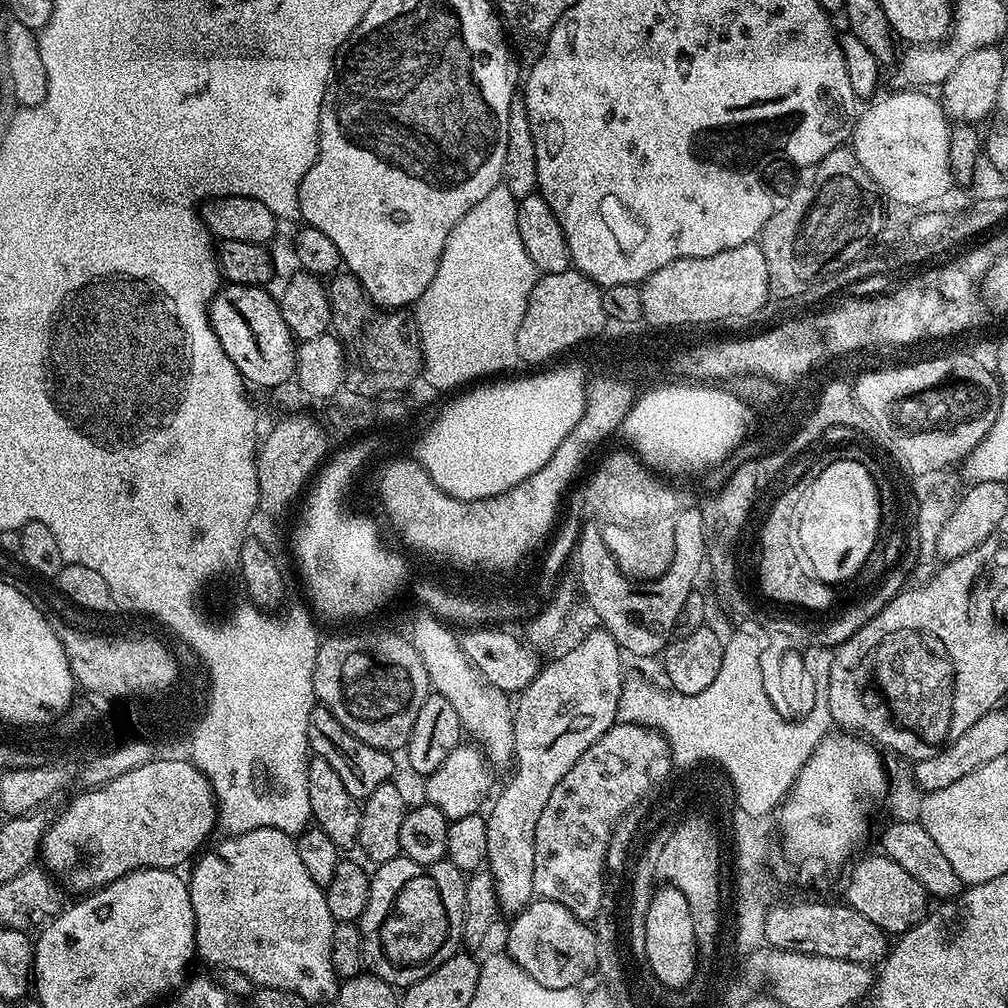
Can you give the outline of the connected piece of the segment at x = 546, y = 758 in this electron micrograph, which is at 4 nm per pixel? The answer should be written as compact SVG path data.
M596 626L585 640L574 645L569 652L561 654L541 669L539 675L530 682L530 686L519 693L514 704L512 725L514 726L514 767L508 785L491 801L492 816L487 817L486 826L486 861L487 871L492 873L495 882L495 893L501 912L506 916L520 913L532 903L535 892L534 882L534 830L538 826L538 818L542 818L542 810L546 810L546 802L550 802L550 794L562 778L582 758L582 754L602 734L606 734L612 725L617 723L618 702L622 694L622 686L626 679L624 664L620 661L622 649L618 641L604 629Z

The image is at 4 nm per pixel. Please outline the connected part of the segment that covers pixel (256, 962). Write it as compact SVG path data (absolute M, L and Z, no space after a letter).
M259 828L241 836L228 836L193 866L192 877L188 876L186 883L194 910L199 959L225 964L261 988L281 988L302 994L312 1006L319 1000L335 1000L338 977L332 961L332 939L336 924L330 906L326 906L324 889L310 878L296 849L296 840L289 833Z

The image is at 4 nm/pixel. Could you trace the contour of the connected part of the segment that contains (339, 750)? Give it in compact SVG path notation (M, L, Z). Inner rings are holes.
M323 706L313 707L308 719L308 746L315 755L326 758L334 770L338 770L338 778L342 778L342 786L350 790L350 794L363 798L374 794L378 786L389 783L392 776L393 753L384 752L381 748L362 742L344 725L343 719L331 709Z

